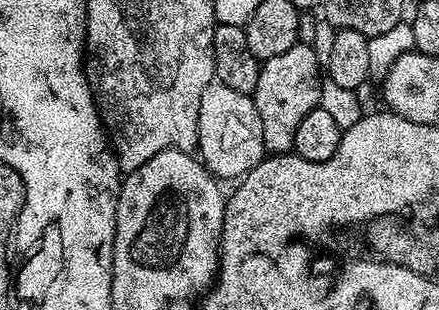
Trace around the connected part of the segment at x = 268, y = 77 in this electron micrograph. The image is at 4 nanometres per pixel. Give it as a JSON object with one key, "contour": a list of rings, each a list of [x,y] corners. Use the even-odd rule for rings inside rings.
{"contour":[[[297,44],[289,48],[289,52],[281,52],[281,56],[273,56],[266,59],[259,67],[257,76],[257,88],[254,92],[255,107],[257,116],[261,116],[261,128],[263,129],[263,149],[271,154],[286,154],[294,151],[295,137],[297,136],[297,124],[313,112],[313,108],[320,105],[319,98],[319,74],[321,78],[321,58],[315,55],[311,46]]]}

